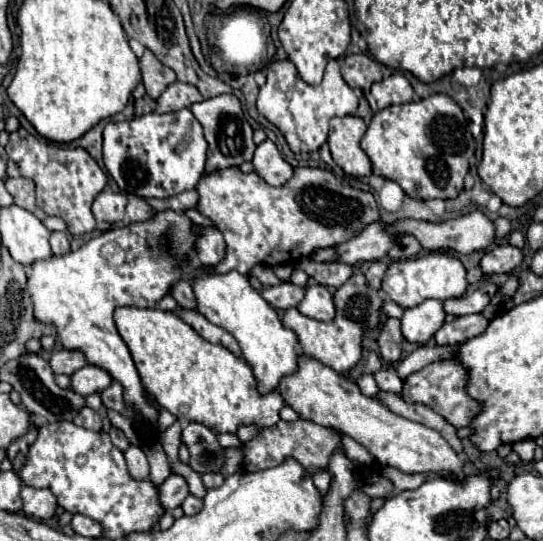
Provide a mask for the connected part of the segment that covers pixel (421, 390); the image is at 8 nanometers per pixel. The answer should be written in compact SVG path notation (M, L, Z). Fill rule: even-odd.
M437 361L437 363L425 365L421 371L409 375L403 381L401 397L409 403L423 403L423 405L431 407L443 419L447 419L453 427L467 427L469 421L477 415L479 405L477 405L477 401L473 401L465 393L465 383L467 383L467 375L465 375L465 369L459 363L455 363L455 361Z

